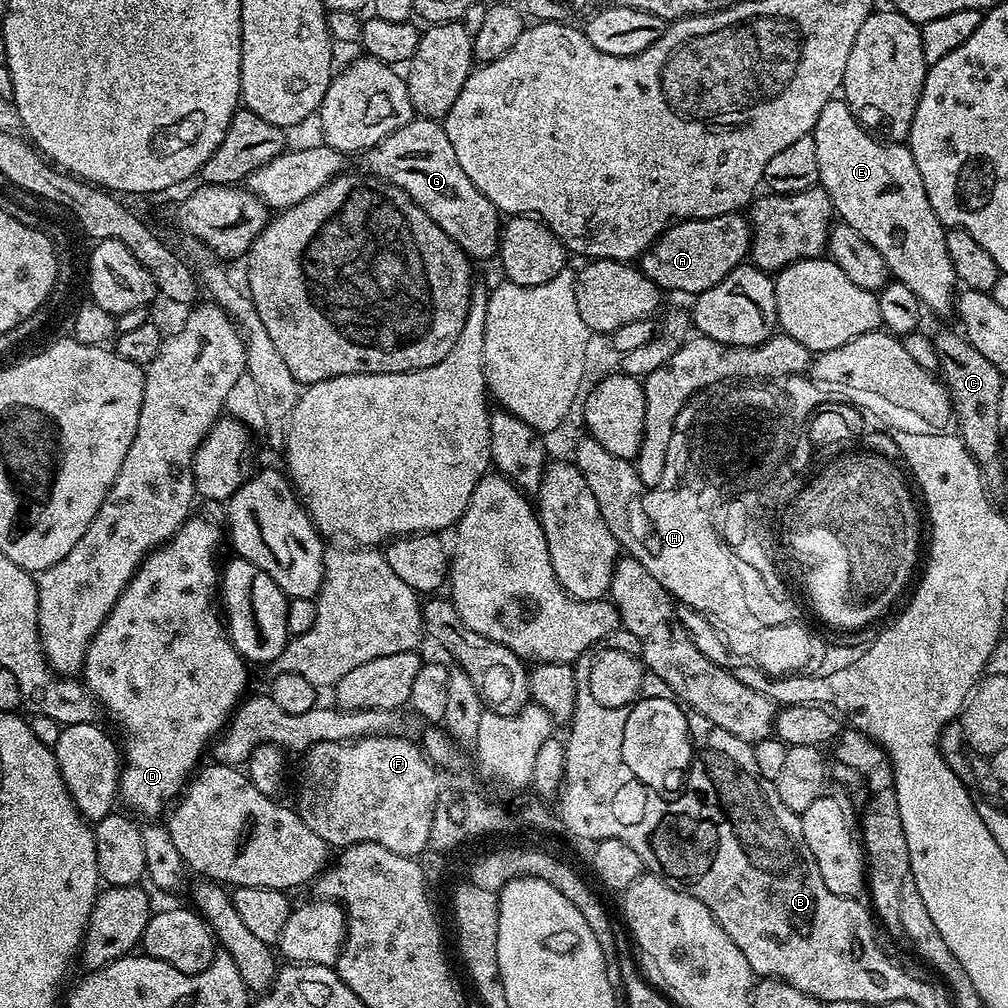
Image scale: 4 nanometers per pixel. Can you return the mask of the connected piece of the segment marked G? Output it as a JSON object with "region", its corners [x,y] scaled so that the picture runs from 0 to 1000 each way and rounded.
{"region":[[[411,117],[375,141],[372,147],[366,147],[360,152],[359,159],[360,170],[366,176],[376,176],[396,187],[461,255],[472,259],[493,253],[498,212],[490,200],[486,200],[486,196],[462,177],[462,169],[454,165],[450,145],[446,145],[446,137],[442,137],[439,122],[429,117]]]}

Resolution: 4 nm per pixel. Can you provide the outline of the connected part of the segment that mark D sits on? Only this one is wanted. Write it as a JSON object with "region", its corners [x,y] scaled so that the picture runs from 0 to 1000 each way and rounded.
{"region":[[[188,514],[174,528],[171,535],[165,540],[160,540],[151,545],[147,552],[139,560],[139,564],[131,571],[131,576],[121,585],[117,597],[109,605],[107,612],[103,614],[101,621],[95,626],[86,649],[83,651],[81,675],[92,693],[105,702],[106,706],[119,718],[122,718],[127,728],[125,738],[121,740],[122,760],[119,767],[118,791],[135,805],[145,810],[155,810],[166,803],[165,798],[174,795],[186,779],[187,773],[197,759],[196,754],[201,746],[209,739],[218,726],[225,721],[234,699],[243,693],[246,683],[246,663],[242,652],[238,651],[231,641],[223,616],[220,614],[220,603],[216,598],[216,580],[220,570],[219,564],[214,563],[214,547],[218,544],[218,528],[206,516],[193,516]]]}

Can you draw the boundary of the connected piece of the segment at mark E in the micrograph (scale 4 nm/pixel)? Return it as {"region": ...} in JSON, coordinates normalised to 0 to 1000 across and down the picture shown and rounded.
{"region":[[[826,97],[815,105],[812,121],[804,132],[808,137],[808,149],[812,149],[813,186],[819,188],[825,198],[826,211],[836,221],[842,222],[875,256],[879,256],[882,271],[892,281],[903,284],[911,292],[914,303],[931,313],[937,313],[945,309],[946,299],[950,293],[950,279],[942,252],[938,252],[938,227],[927,212],[923,196],[919,196],[919,185],[915,185],[915,173],[907,165],[907,153],[897,141],[878,141],[870,137],[841,108],[836,97]]]}

